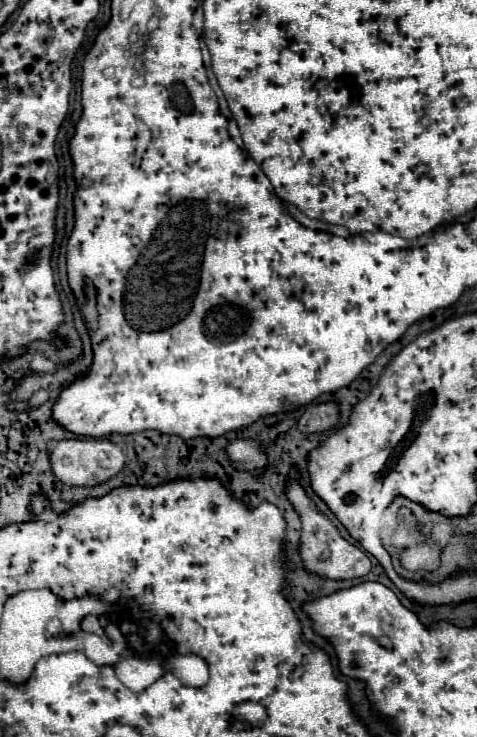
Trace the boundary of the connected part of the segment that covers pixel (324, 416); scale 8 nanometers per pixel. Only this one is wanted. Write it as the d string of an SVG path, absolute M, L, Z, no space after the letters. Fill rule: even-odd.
M318 403L318 405L308 405L302 417L298 419L298 429L306 429L306 433L316 433L316 431L326 431L334 427L338 421L338 407L336 403Z

